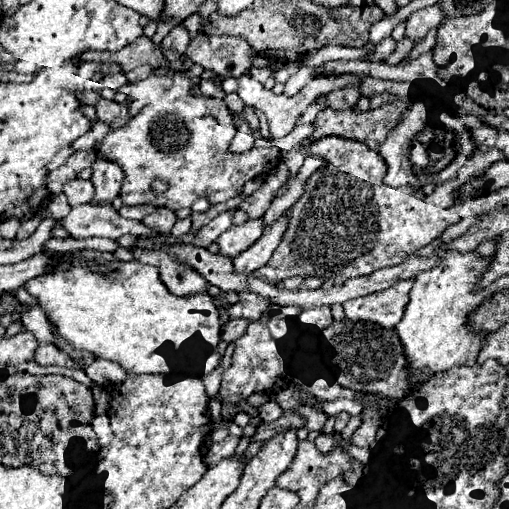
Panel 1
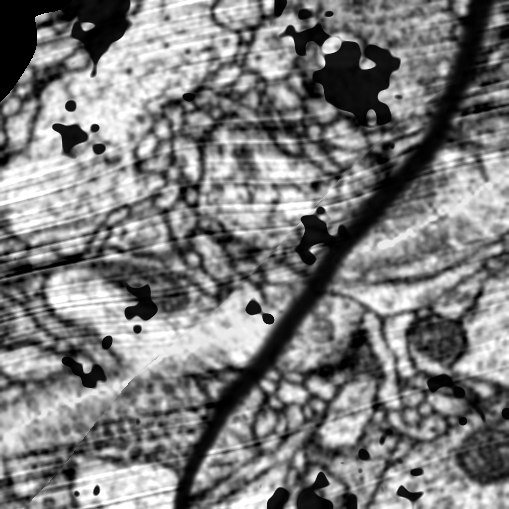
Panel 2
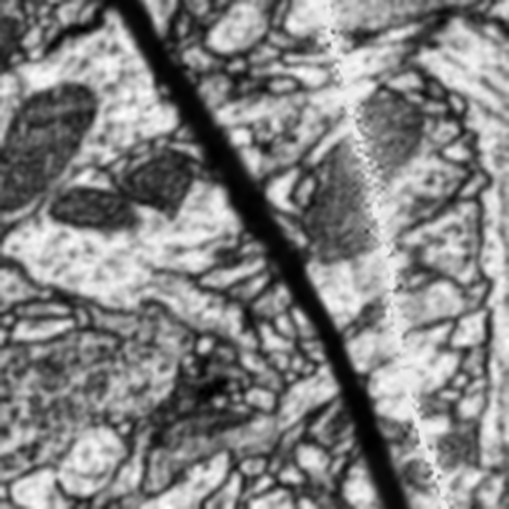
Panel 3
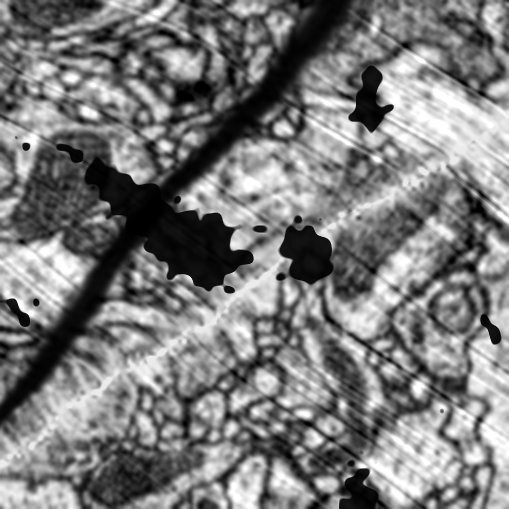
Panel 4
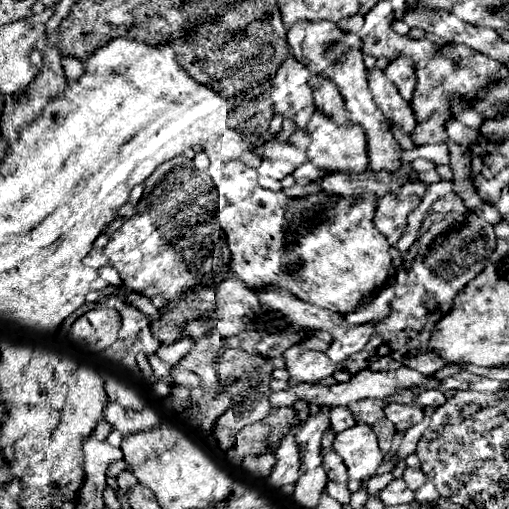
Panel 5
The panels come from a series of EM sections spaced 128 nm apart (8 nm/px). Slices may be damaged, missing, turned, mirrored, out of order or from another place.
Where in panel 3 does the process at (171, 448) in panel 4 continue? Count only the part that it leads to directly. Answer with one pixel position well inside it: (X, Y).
(261, 399)

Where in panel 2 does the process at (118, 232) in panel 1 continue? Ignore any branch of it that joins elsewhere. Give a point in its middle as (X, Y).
(183, 222)

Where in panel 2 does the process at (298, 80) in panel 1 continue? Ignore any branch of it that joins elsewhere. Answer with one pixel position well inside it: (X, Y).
(402, 144)

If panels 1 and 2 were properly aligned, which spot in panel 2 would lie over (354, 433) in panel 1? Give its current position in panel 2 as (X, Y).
(425, 419)

